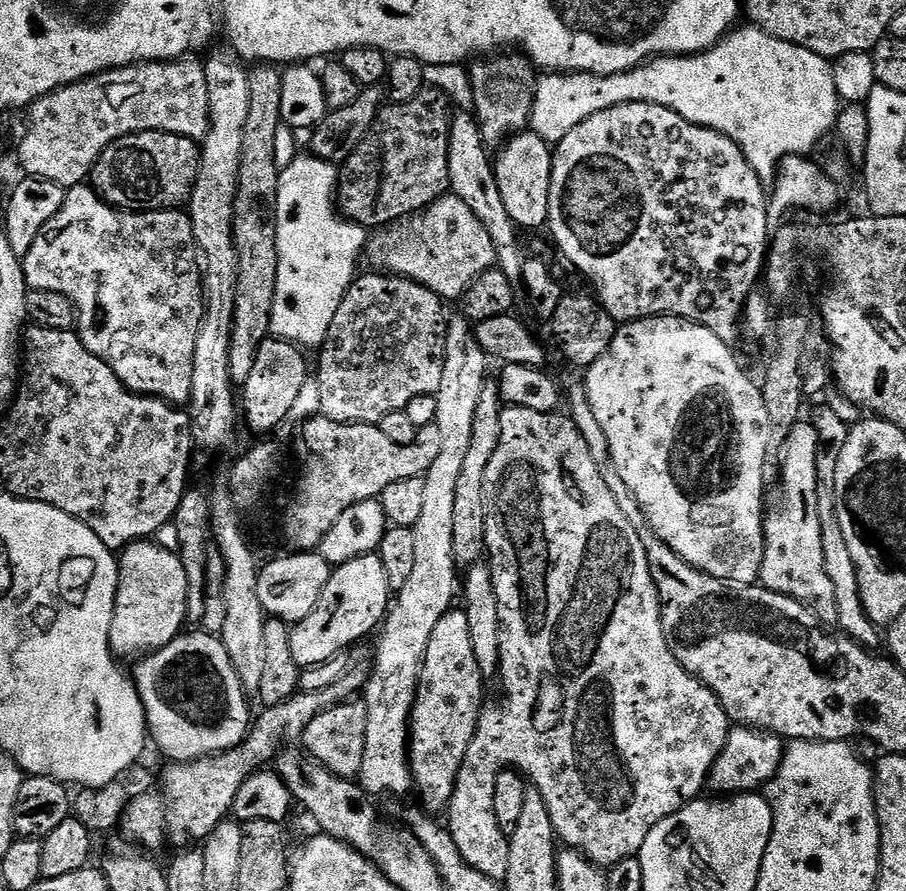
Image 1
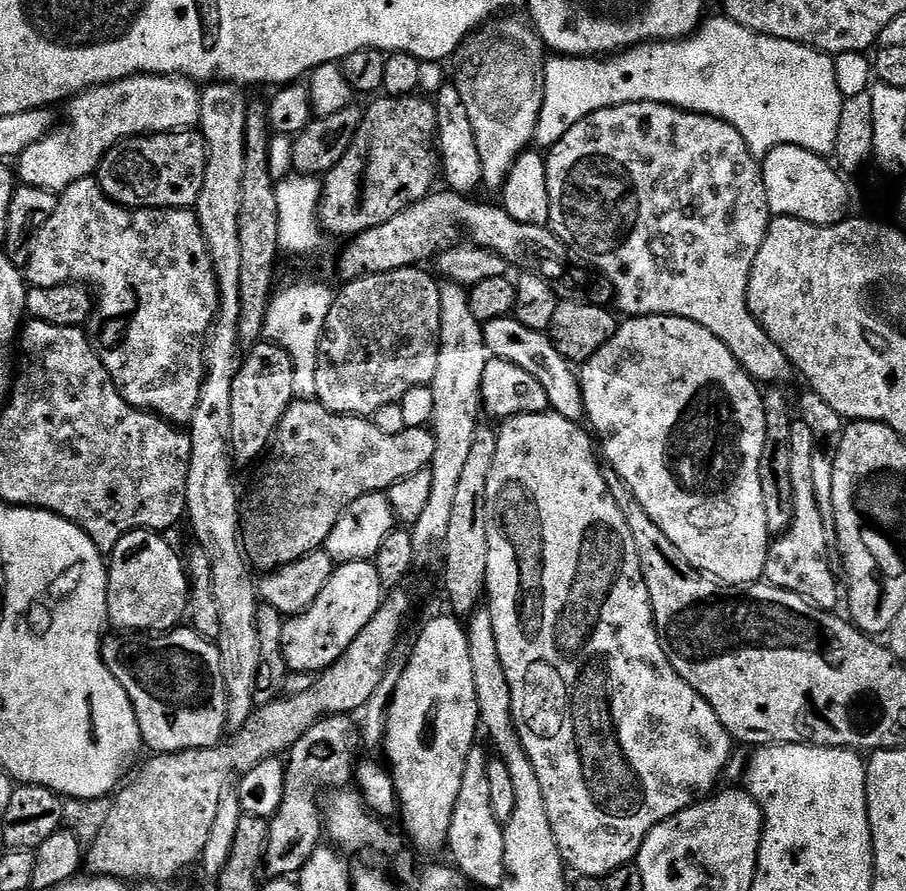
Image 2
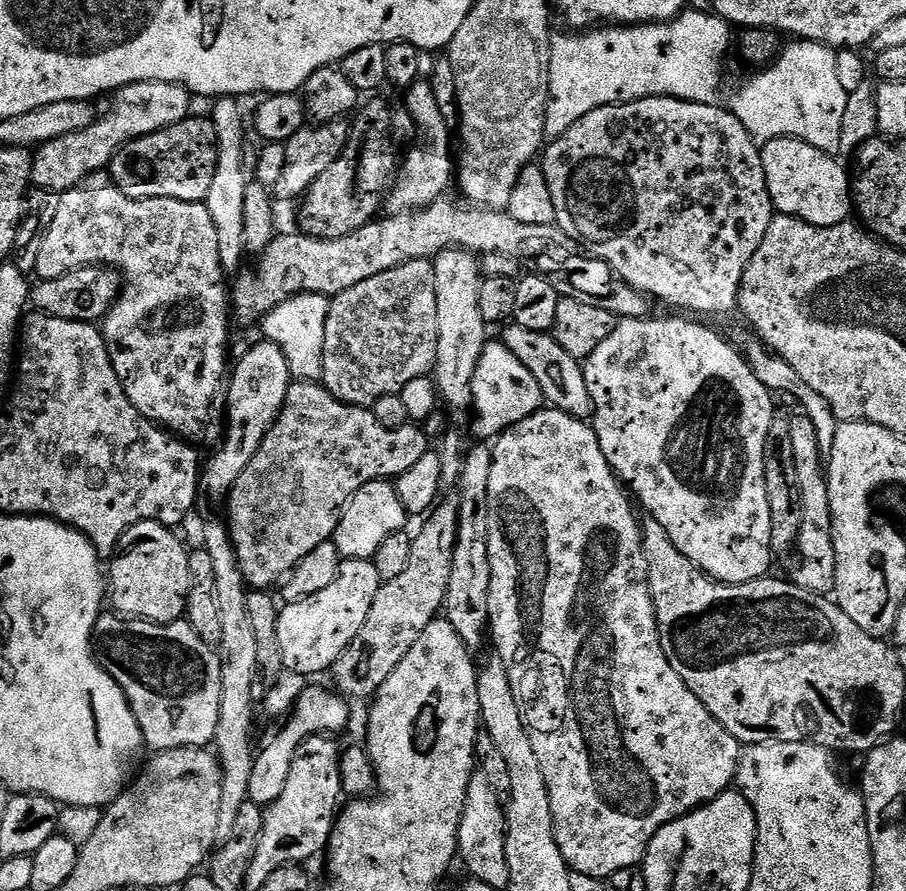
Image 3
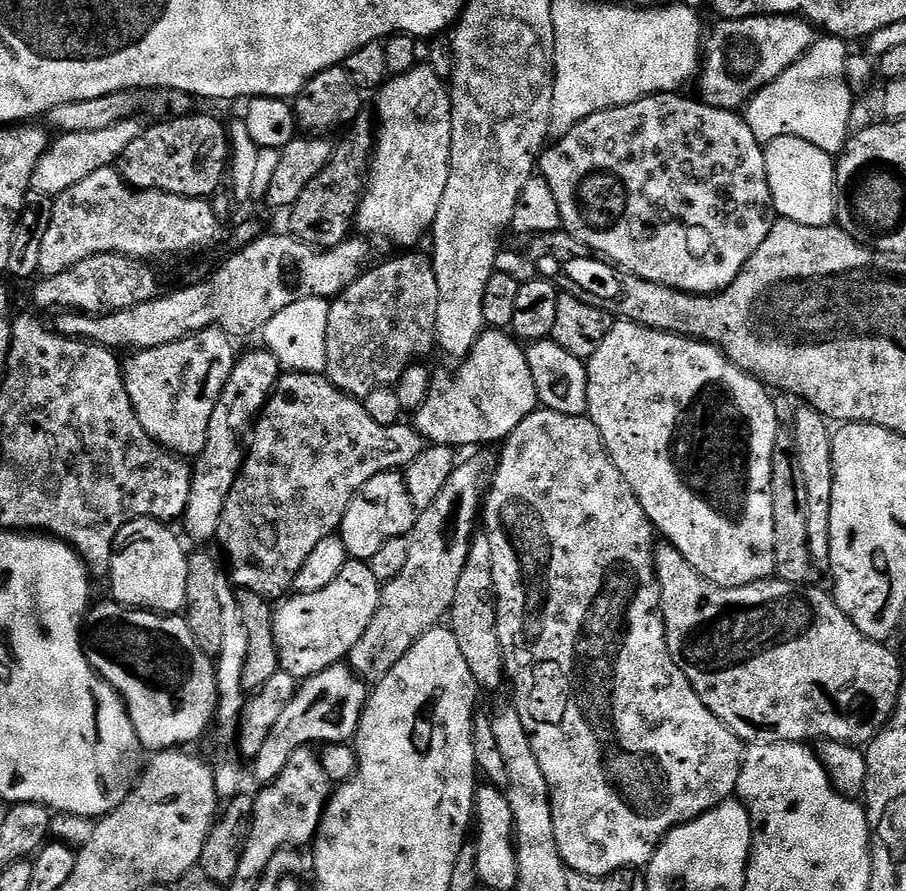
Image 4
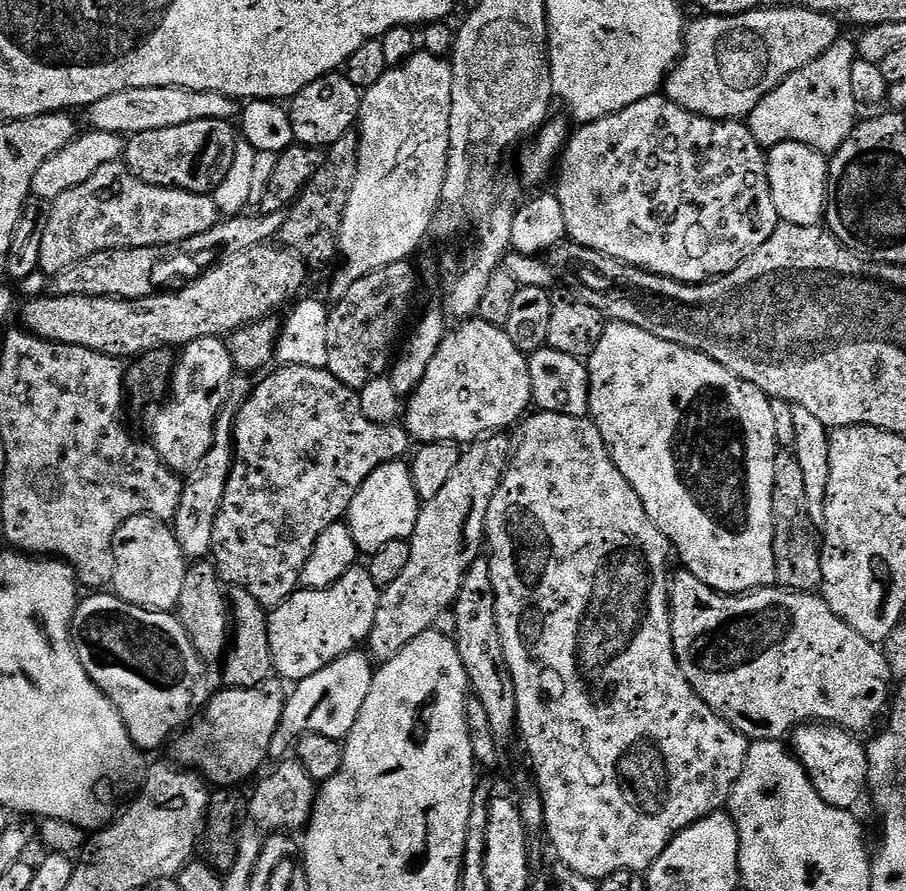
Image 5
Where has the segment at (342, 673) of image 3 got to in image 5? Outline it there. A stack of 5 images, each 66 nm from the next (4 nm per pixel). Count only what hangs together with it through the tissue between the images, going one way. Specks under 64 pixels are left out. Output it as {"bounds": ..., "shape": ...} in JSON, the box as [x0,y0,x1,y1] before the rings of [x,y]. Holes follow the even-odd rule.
{"bounds":[366,434,510,665],"shape":[[[489,434],[473,440],[460,453],[458,467],[435,498],[423,501],[414,534],[410,537],[410,558],[402,574],[382,588],[374,626],[366,651],[377,665],[394,658],[418,634],[433,631],[444,611],[455,605],[464,575],[481,555],[486,544],[484,523],[490,502],[508,469],[510,444],[504,434]]]}

